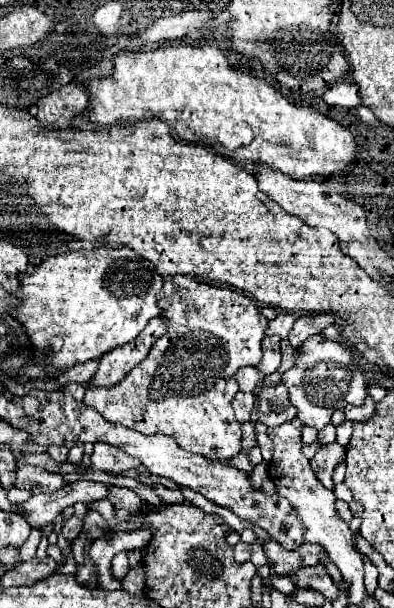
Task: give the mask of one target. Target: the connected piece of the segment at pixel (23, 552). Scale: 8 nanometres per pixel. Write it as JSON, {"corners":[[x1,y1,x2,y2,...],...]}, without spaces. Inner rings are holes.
{"corners":[[31,529,31,535,29,535,29,537,27,537,27,541,19,547,19,559,21,559,21,561,27,561,27,559,33,559,33,557,35,557,41,535,43,535,41,531]]}

